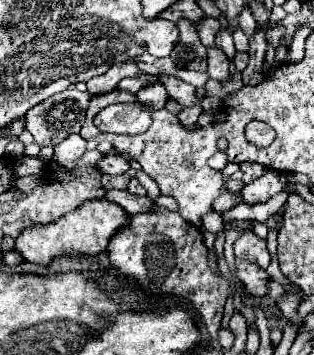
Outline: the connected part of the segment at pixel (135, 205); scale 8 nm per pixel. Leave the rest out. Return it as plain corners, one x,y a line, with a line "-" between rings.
112,188
112,190
106,190
104,198
110,200
110,202
120,204
128,214
150,210
150,206
154,204
154,202
150,200
150,196
134,196
134,194
130,194
128,190
114,190
114,188

